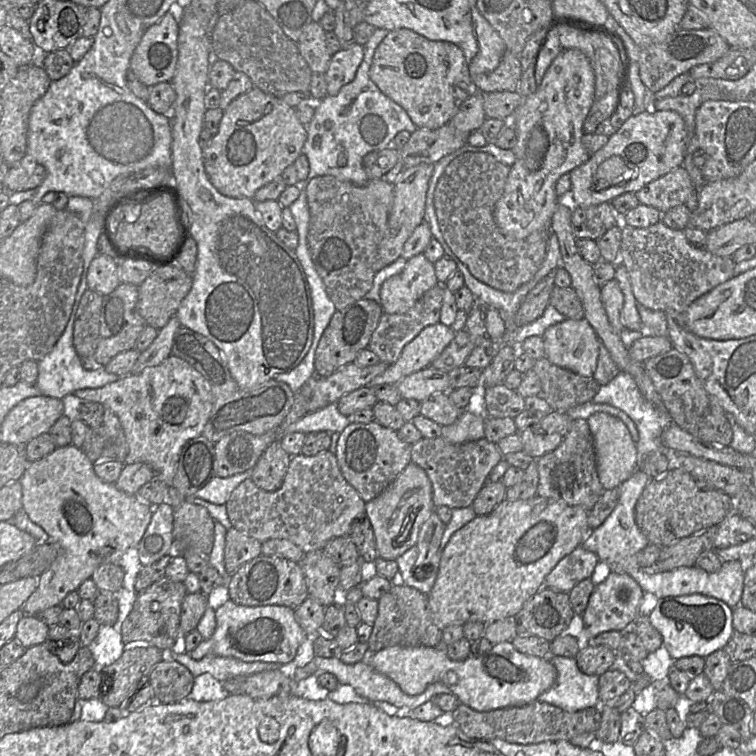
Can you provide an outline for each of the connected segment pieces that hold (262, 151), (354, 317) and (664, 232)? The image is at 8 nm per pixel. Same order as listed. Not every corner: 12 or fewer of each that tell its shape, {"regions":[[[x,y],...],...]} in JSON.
{"regions":[[[254,86],[202,149],[222,195],[253,199],[302,154],[306,125]],[[360,299],[336,310],[314,356],[316,376],[353,363],[383,313]],[[661,221],[622,225],[637,302],[685,312],[734,276],[732,257]]]}

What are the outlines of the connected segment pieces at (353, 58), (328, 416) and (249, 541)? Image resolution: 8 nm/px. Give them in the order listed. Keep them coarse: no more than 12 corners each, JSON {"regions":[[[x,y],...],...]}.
{"regions":[[[354,44],[332,55],[324,74],[328,95],[352,82],[364,56]],[[328,404],[280,429],[293,432],[341,433],[351,422],[337,404]],[[235,527],[227,529],[228,574],[261,554],[262,542]]]}

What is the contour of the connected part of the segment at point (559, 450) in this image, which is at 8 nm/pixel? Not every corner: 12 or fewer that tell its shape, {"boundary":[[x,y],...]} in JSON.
{"boundary":[[573,419],[536,461],[538,496],[590,511],[605,491],[594,439]]}

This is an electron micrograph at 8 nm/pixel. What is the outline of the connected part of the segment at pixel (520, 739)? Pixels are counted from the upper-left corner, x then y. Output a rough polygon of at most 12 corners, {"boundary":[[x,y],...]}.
{"boundary":[[538,700],[487,712],[459,702],[471,739],[523,745],[595,733],[600,706],[576,712]]}

